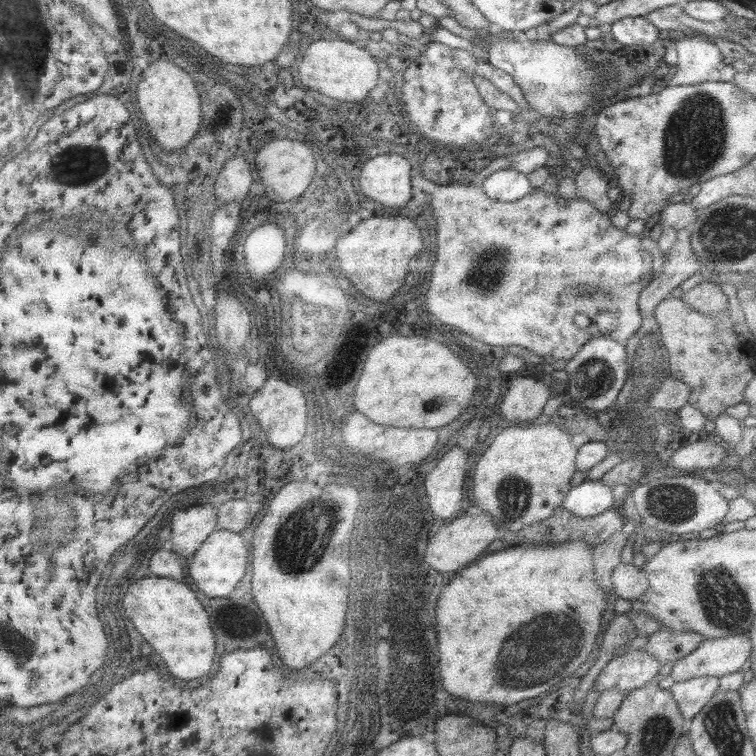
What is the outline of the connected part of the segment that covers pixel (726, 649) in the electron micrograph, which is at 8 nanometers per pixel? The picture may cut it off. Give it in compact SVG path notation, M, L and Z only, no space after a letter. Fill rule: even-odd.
M743 634L706 639L693 652L671 664L670 676L674 682L713 676L719 678L741 670L743 662L750 656L750 640Z

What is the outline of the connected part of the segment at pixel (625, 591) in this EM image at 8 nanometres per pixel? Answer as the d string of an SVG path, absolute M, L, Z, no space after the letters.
M617 563L612 568L610 579L615 596L628 601L637 598L647 588L644 572L632 563Z

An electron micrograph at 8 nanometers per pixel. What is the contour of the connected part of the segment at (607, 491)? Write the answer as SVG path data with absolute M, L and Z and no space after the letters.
M584 480L565 493L560 506L577 518L589 518L609 509L613 500L611 489L600 480Z

